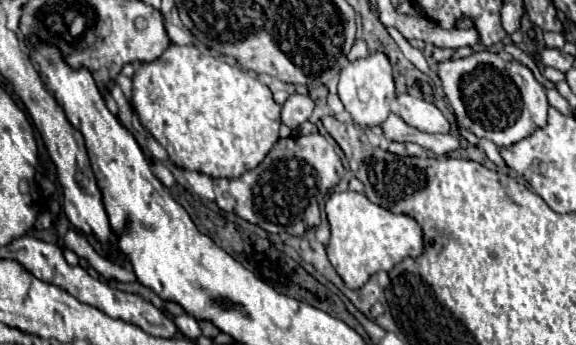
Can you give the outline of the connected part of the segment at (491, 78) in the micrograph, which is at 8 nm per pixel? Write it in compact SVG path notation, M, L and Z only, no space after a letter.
M488 50L474 52L468 58L438 62L438 76L458 122L478 138L492 140L498 148L510 148L510 144L546 126L548 100L544 86L516 60L506 62Z

